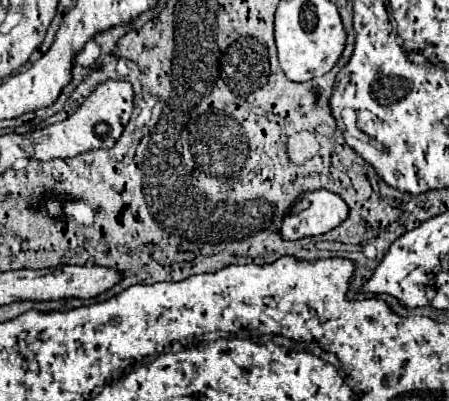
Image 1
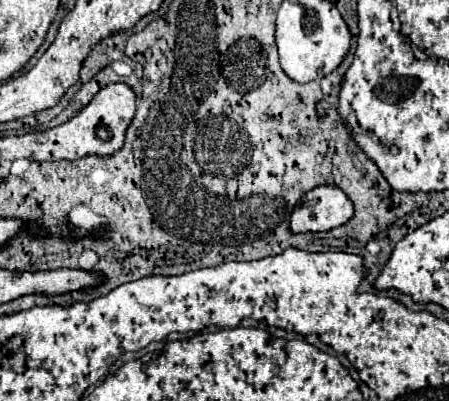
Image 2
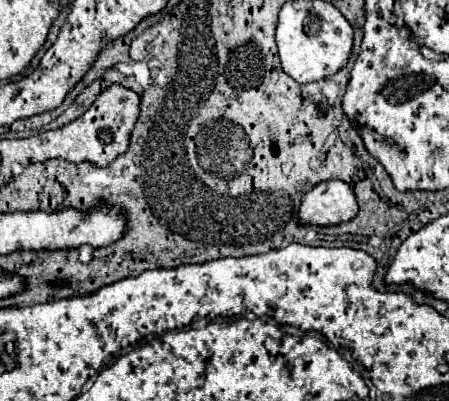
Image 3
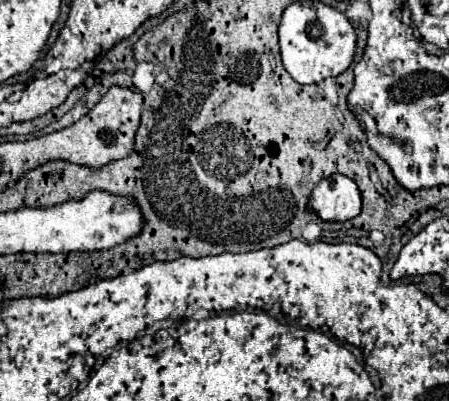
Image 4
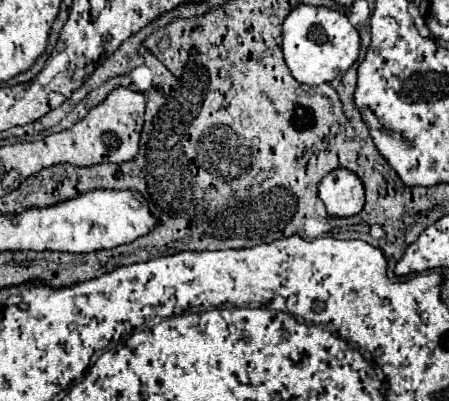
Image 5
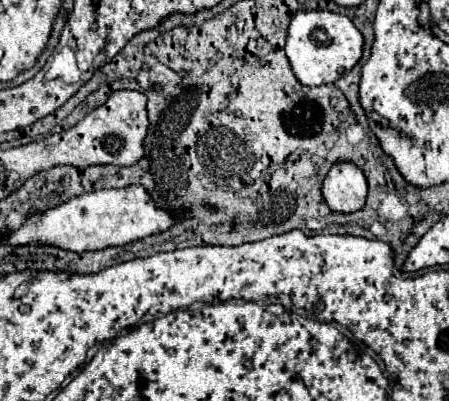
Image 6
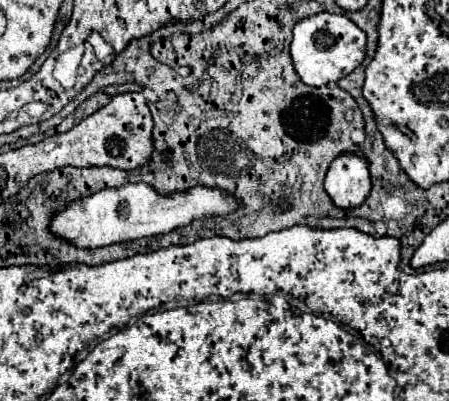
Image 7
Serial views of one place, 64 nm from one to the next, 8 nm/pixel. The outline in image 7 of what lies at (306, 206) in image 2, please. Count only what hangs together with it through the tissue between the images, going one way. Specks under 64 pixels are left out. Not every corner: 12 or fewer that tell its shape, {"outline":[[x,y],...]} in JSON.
{"outline":[[340,154],[324,190],[338,208],[358,208],[370,194],[364,158]]}

